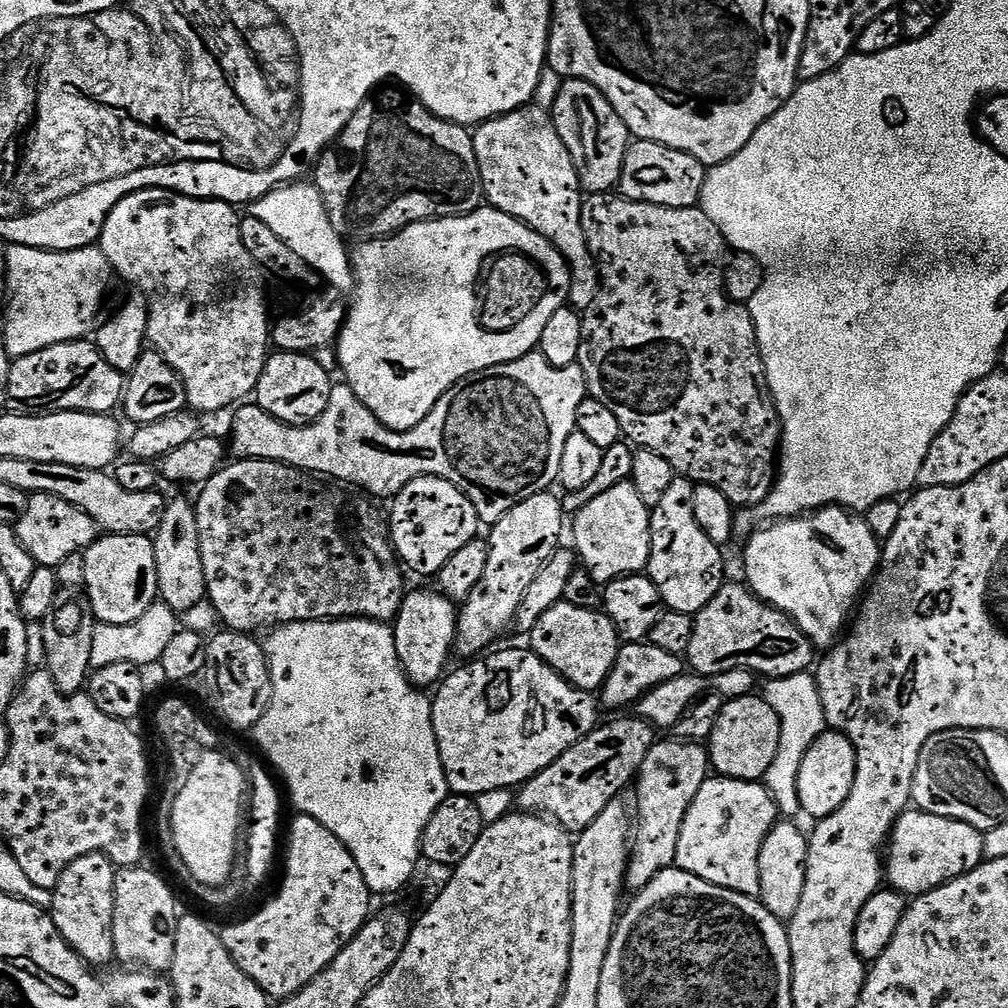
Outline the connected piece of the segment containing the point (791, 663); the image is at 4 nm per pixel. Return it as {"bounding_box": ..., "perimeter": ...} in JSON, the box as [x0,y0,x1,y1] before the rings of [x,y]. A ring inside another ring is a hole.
{"bounding_box":[687,583,818,678],"perimeter":[[[725,583],[718,594],[710,598],[708,605],[695,613],[694,638],[690,638],[687,667],[695,675],[705,678],[735,668],[745,668],[748,672],[769,678],[809,671],[818,656],[810,638],[800,632],[786,613],[758,599],[747,583],[739,583]]]}

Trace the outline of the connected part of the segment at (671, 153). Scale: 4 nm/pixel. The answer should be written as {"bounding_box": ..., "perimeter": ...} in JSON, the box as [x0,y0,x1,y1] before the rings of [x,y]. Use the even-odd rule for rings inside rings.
{"bounding_box":[618,139,705,208],"perimeter":[[[633,139],[626,150],[626,162],[622,162],[618,192],[628,200],[671,208],[694,208],[700,203],[705,175],[705,165],[699,164],[690,154],[658,142]]]}

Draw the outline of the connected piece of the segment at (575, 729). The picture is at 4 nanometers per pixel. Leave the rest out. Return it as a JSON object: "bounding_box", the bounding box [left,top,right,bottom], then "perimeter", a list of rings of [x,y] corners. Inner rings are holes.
{"bounding_box":[431,648,602,798],"perimeter":[[[524,648],[489,651],[465,663],[468,664],[465,668],[449,671],[435,689],[436,696],[431,697],[432,721],[449,793],[475,798],[486,794],[486,790],[519,789],[597,728],[602,713],[597,697],[575,688],[549,664],[542,662],[535,652]]]}

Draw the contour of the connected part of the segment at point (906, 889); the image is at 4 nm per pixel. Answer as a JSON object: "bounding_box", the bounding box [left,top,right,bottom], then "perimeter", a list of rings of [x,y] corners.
{"bounding_box":[886,810,985,898],"perimeter":[[[909,810],[898,818],[886,845],[886,880],[895,891],[915,898],[972,872],[985,859],[984,833],[974,826],[938,814]]]}

